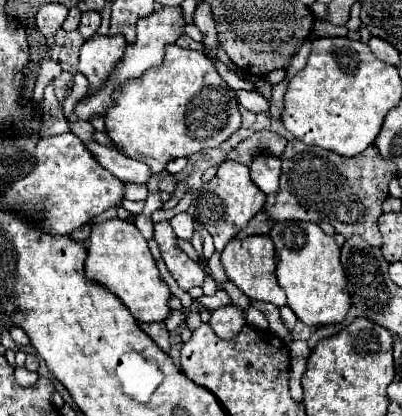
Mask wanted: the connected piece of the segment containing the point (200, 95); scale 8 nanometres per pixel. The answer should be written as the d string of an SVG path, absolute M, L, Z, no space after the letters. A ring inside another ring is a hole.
M177 44L167 46L165 60L157 68L149 68L141 78L127 82L115 92L115 106L105 114L107 136L123 148L123 154L151 166L153 174L165 170L169 160L179 156L193 156L207 148L217 148L241 126L241 112L237 92L219 76L213 62L201 50L187 50Z

